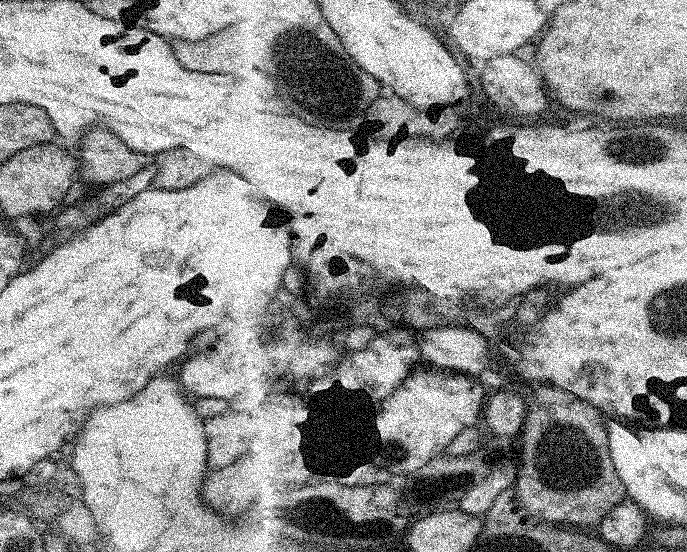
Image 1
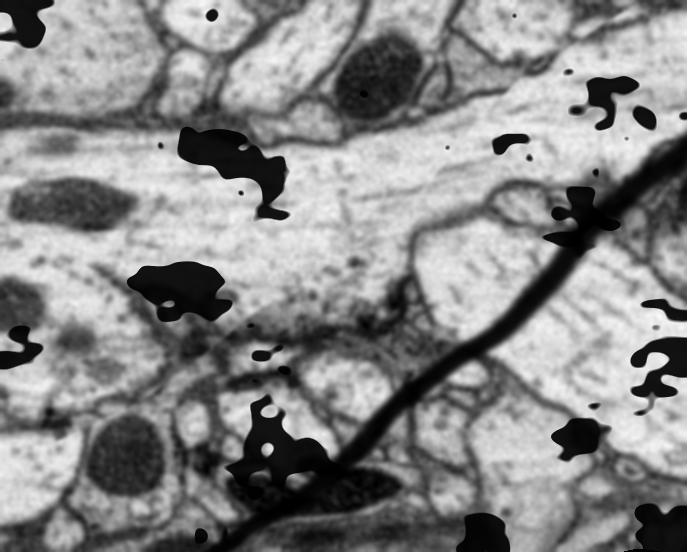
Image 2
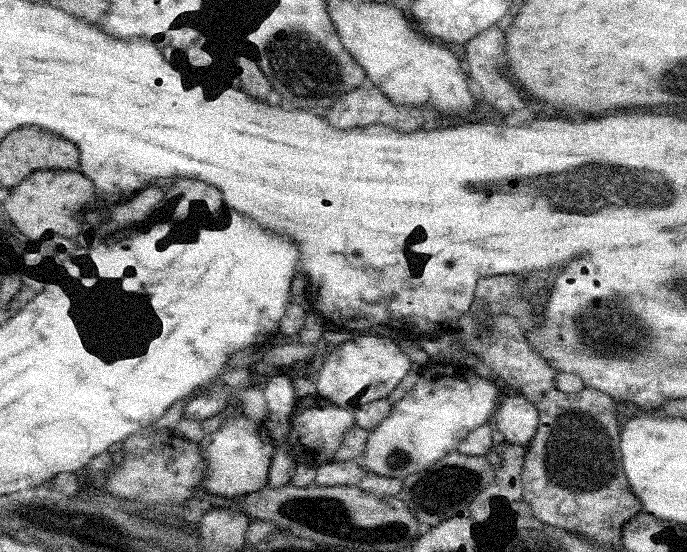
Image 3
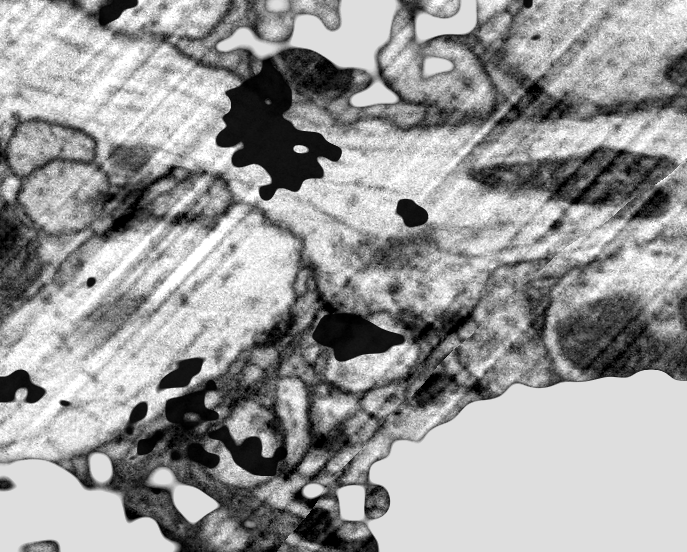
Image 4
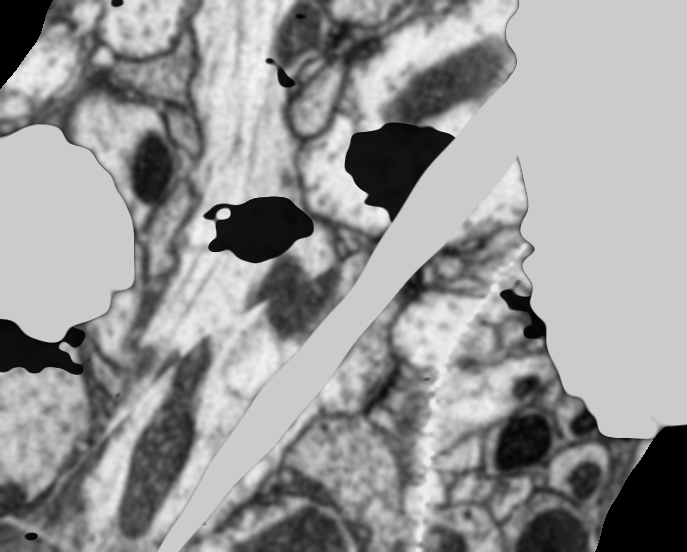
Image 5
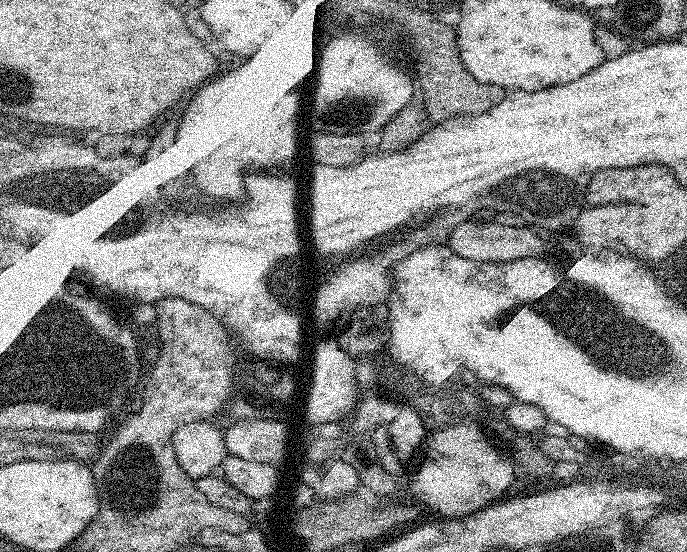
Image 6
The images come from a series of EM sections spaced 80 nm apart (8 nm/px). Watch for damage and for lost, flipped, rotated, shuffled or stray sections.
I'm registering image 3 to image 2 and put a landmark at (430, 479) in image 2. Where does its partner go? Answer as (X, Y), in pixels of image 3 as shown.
(253, 505)

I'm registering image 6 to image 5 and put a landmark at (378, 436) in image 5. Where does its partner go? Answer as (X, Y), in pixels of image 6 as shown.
(233, 382)

